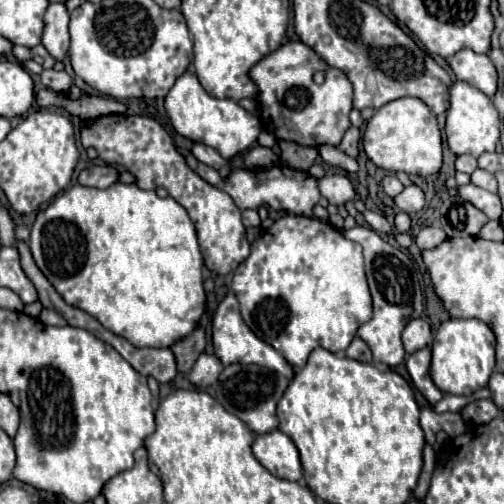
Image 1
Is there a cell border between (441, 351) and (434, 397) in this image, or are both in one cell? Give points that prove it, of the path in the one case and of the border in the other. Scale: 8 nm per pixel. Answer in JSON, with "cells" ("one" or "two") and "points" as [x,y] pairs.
{"cells":"two","points":[[431,346],[430,375],[432,376],[432,381],[434,381],[436,387],[440,389],[440,391],[443,391],[443,394]]}

